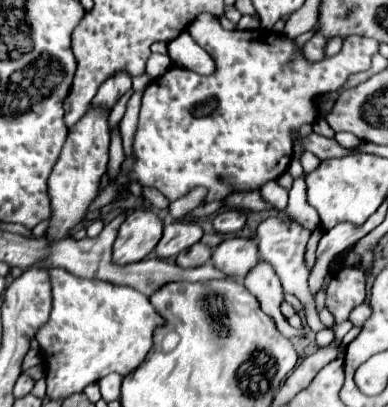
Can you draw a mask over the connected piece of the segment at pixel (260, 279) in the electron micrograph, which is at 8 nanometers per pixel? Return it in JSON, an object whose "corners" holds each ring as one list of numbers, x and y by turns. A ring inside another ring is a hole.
{"corners":[[258,262,258,266,246,276,244,286,258,298,260,308,274,320,276,328,280,330,282,336,286,338,304,338,305,328,292,328,286,318,280,312,280,304,284,300,284,290,280,284,280,278,276,276,274,268,268,262]]}

